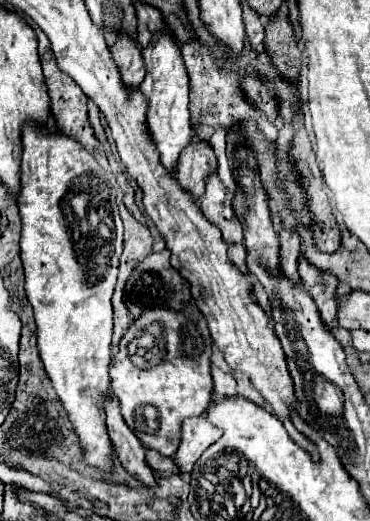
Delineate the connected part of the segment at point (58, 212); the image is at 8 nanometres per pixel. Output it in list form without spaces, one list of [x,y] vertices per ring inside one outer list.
[[[27,124],[23,128],[21,194],[19,194],[17,200],[19,200],[19,216],[21,216],[21,224],[23,224],[23,230],[21,230],[21,260],[23,260],[23,268],[25,268],[25,292],[27,292],[29,304],[33,306],[33,312],[35,312],[37,338],[39,338],[37,340],[39,354],[41,354],[41,360],[45,362],[45,372],[47,372],[47,376],[49,376],[49,380],[53,384],[53,390],[55,390],[57,398],[61,400],[61,404],[63,404],[63,408],[67,412],[67,418],[69,418],[69,422],[73,426],[73,432],[79,438],[79,446],[83,450],[83,458],[85,458],[85,462],[91,468],[95,468],[95,470],[99,470],[103,474],[113,474],[113,468],[115,466],[113,466],[113,454],[111,452],[113,452],[113,446],[115,446],[121,466],[131,476],[135,476],[137,480],[141,480],[145,486],[157,486],[157,476],[155,476],[153,468],[145,462],[145,446],[141,446],[139,438],[129,430],[129,426],[125,426],[125,420],[123,420],[121,410],[119,410],[117,396],[111,398],[111,390],[109,390],[109,382],[111,382],[109,370],[111,370],[111,362],[113,362],[113,350],[111,350],[111,338],[113,338],[113,306],[111,306],[111,296],[113,296],[113,290],[115,290],[115,284],[117,284],[117,266],[119,266],[119,256],[121,256],[121,246],[123,246],[123,224],[121,224],[117,202],[115,202],[115,190],[109,184],[107,172],[97,164],[97,160],[89,152],[85,152],[81,148],[79,142],[73,142],[73,138],[69,138],[69,136],[65,138],[65,134],[51,134],[47,128],[39,128],[39,126],[29,126]]]

